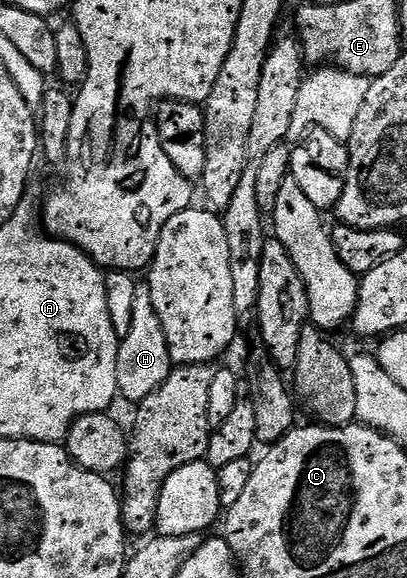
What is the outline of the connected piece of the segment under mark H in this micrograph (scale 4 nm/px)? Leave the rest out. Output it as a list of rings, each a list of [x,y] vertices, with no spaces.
[[[139,283],[134,296],[132,310],[132,327],[128,335],[118,342],[118,358],[116,359],[116,383],[121,400],[137,403],[148,399],[152,391],[156,391],[168,379],[172,362],[168,355],[168,339],[164,339],[164,327],[160,323],[160,315],[156,315],[156,307],[152,307],[152,295],[149,284]]]

